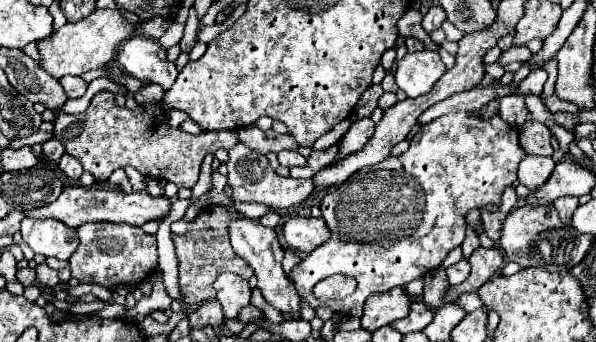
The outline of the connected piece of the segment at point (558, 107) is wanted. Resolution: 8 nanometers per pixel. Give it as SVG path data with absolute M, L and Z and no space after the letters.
M556 93L546 101L546 107L548 107L552 113L572 113L572 115L578 115L578 107L576 107L574 103L558 101L558 99L556 99Z

